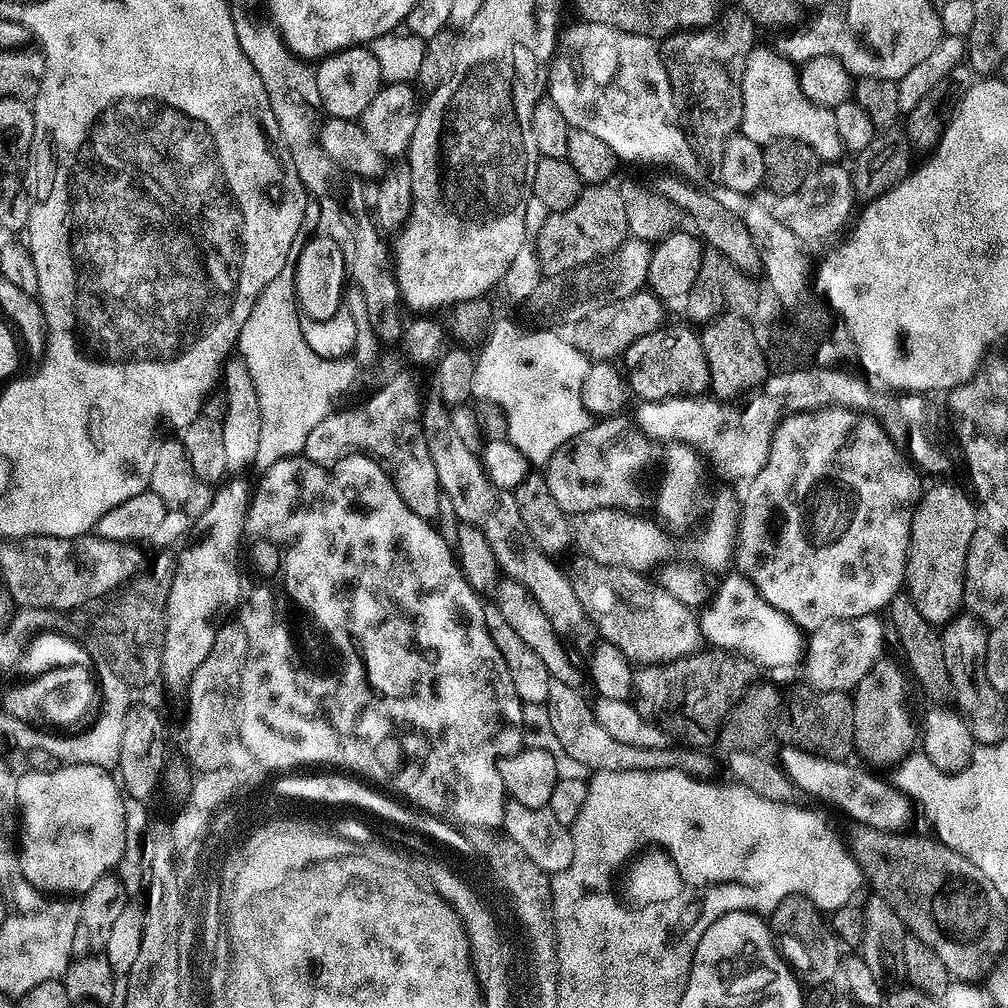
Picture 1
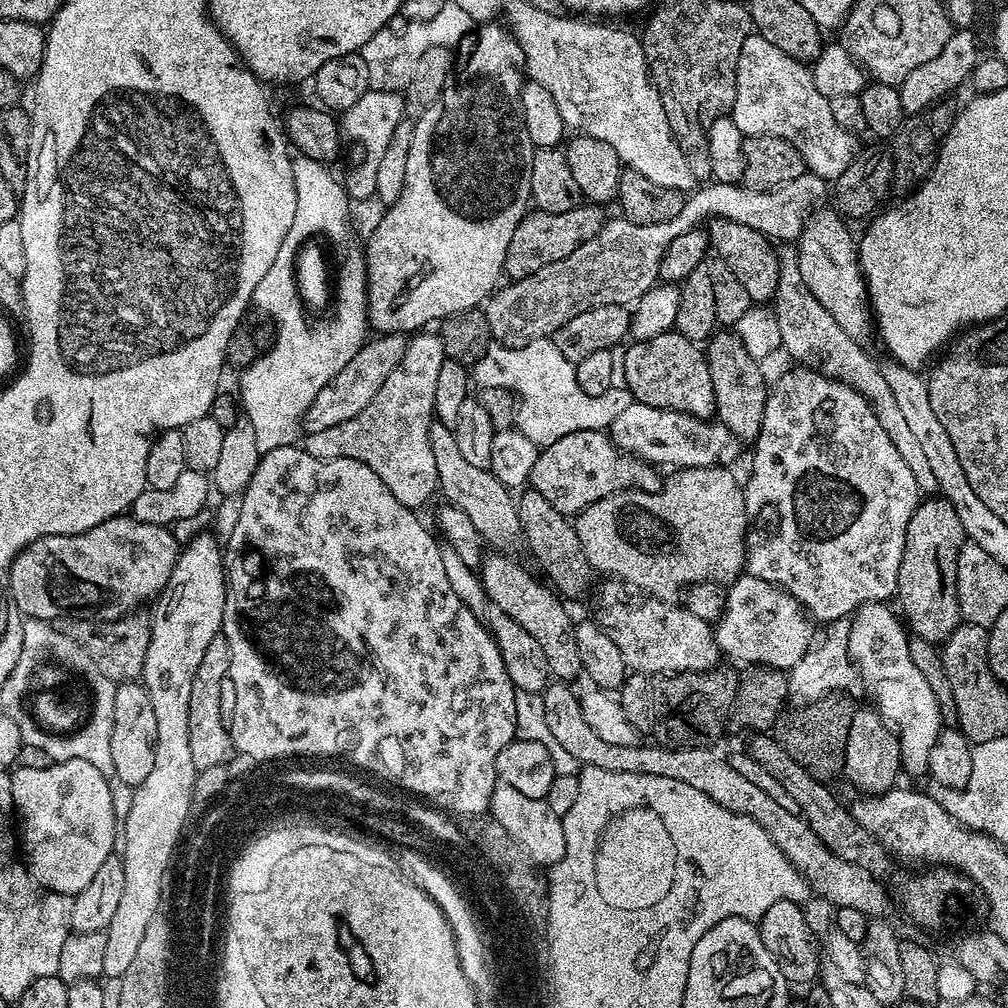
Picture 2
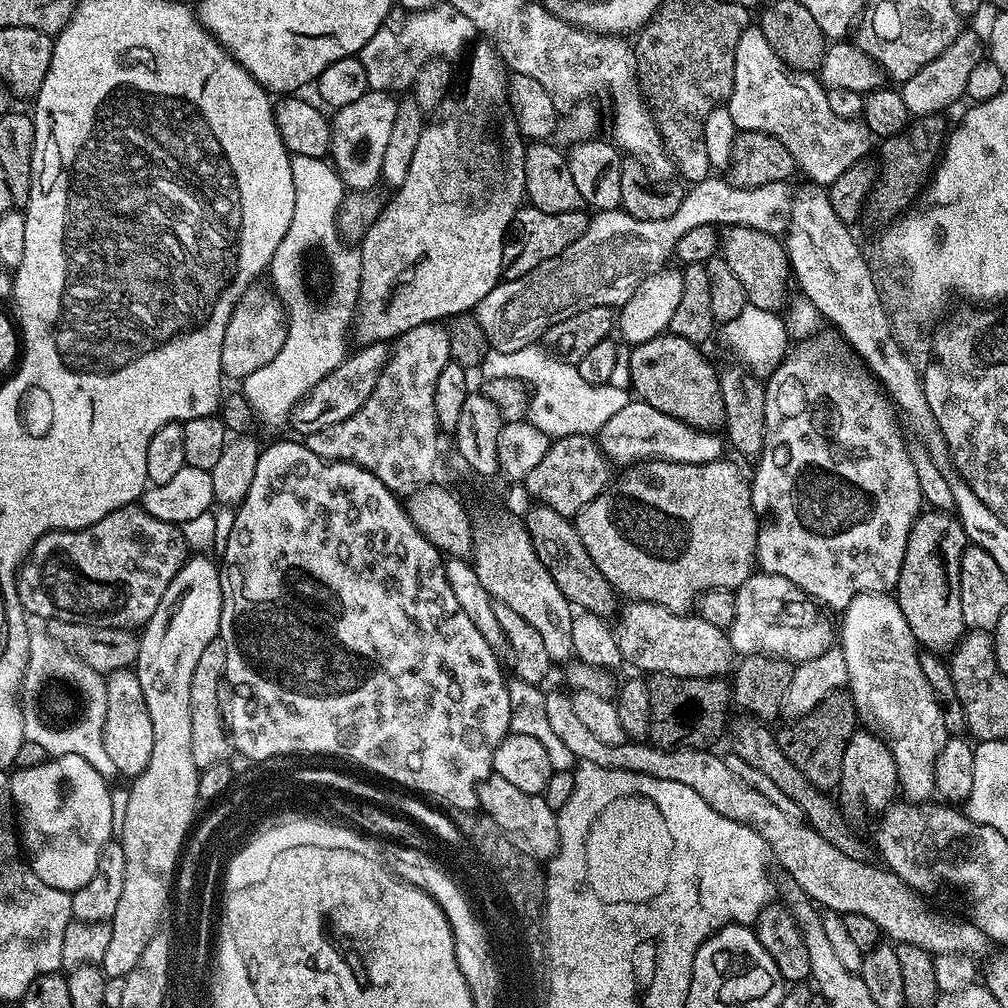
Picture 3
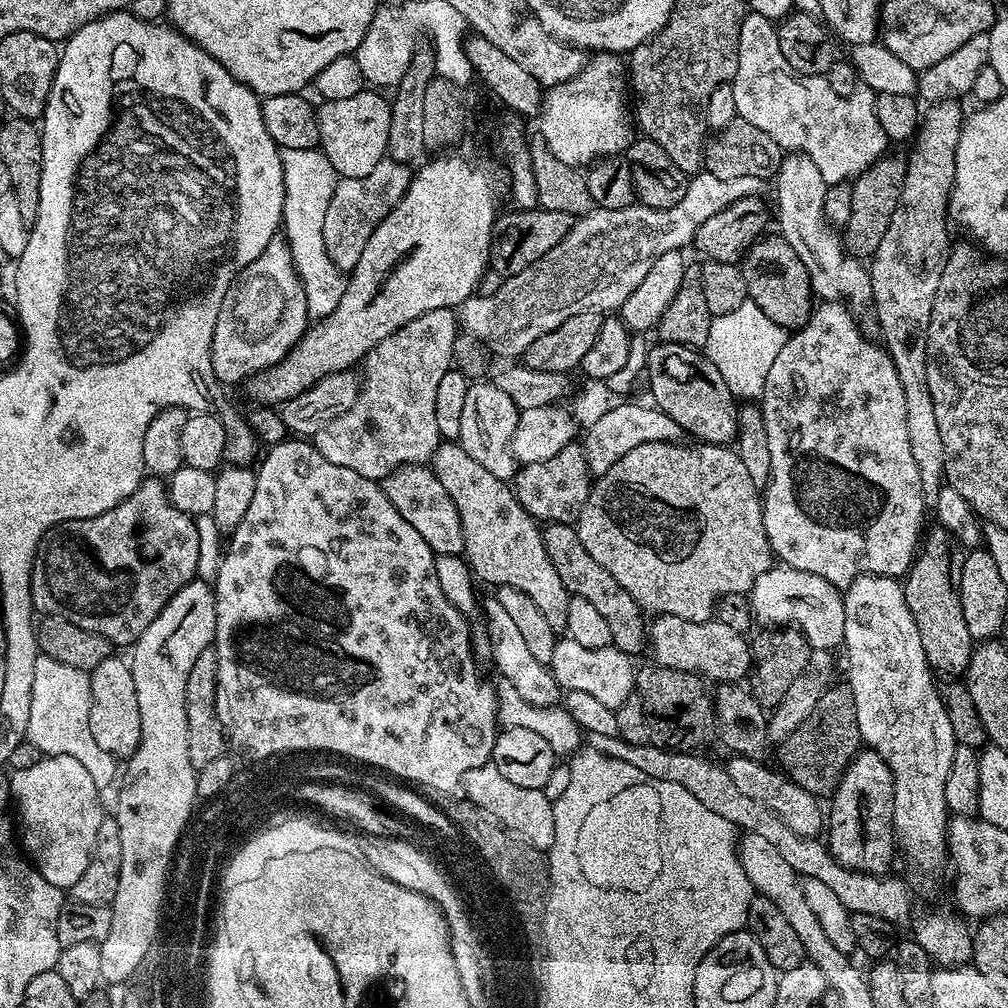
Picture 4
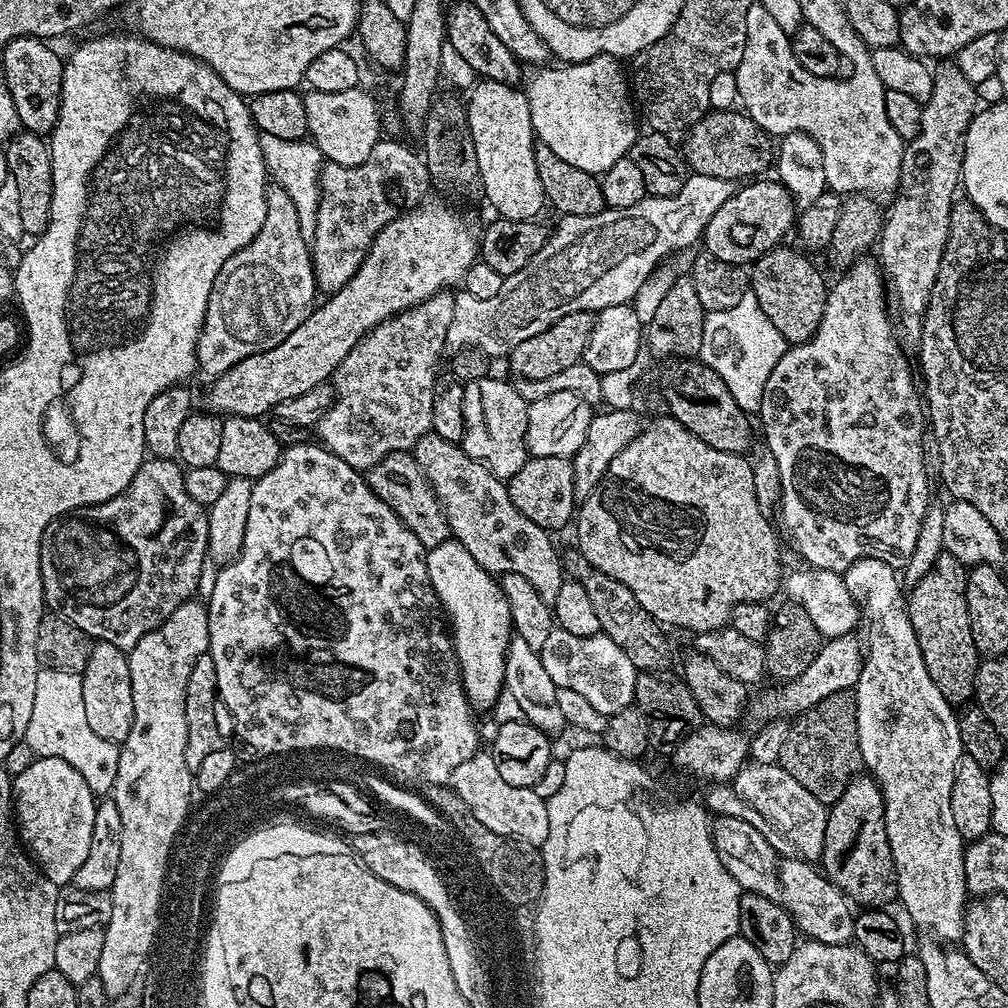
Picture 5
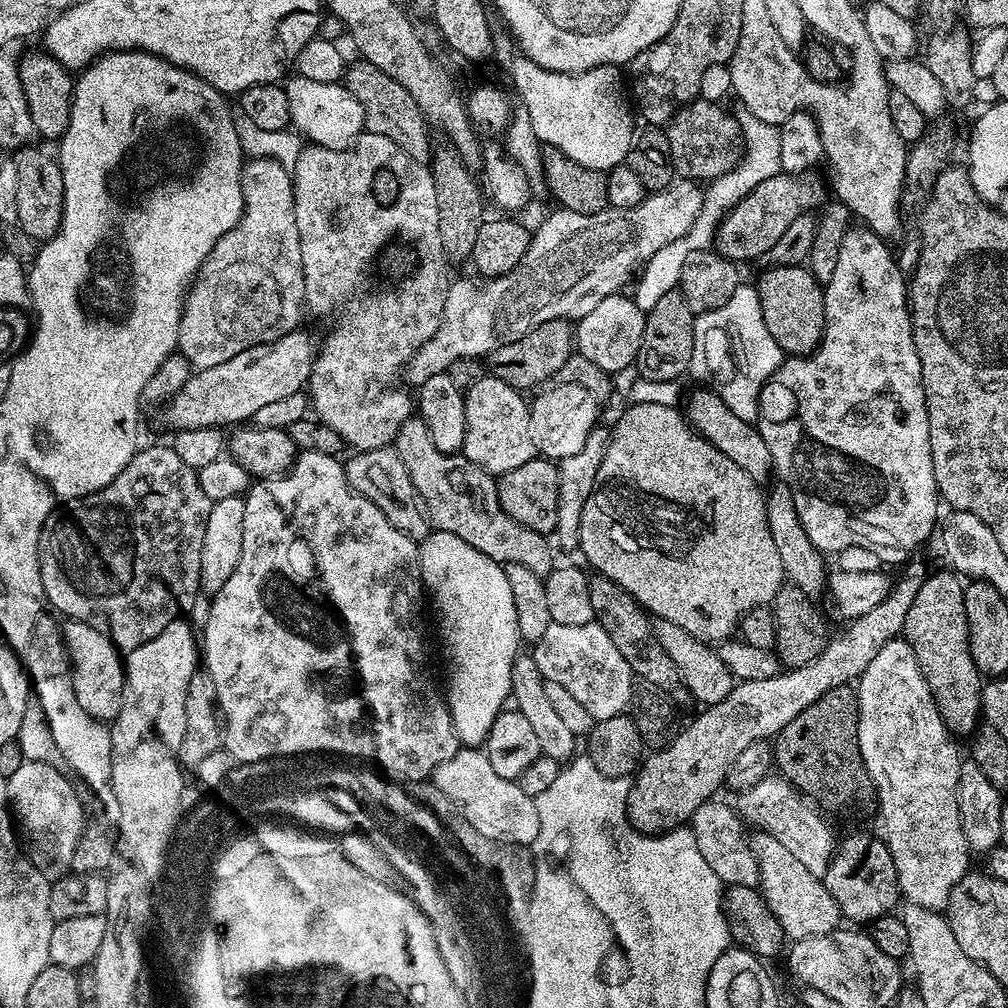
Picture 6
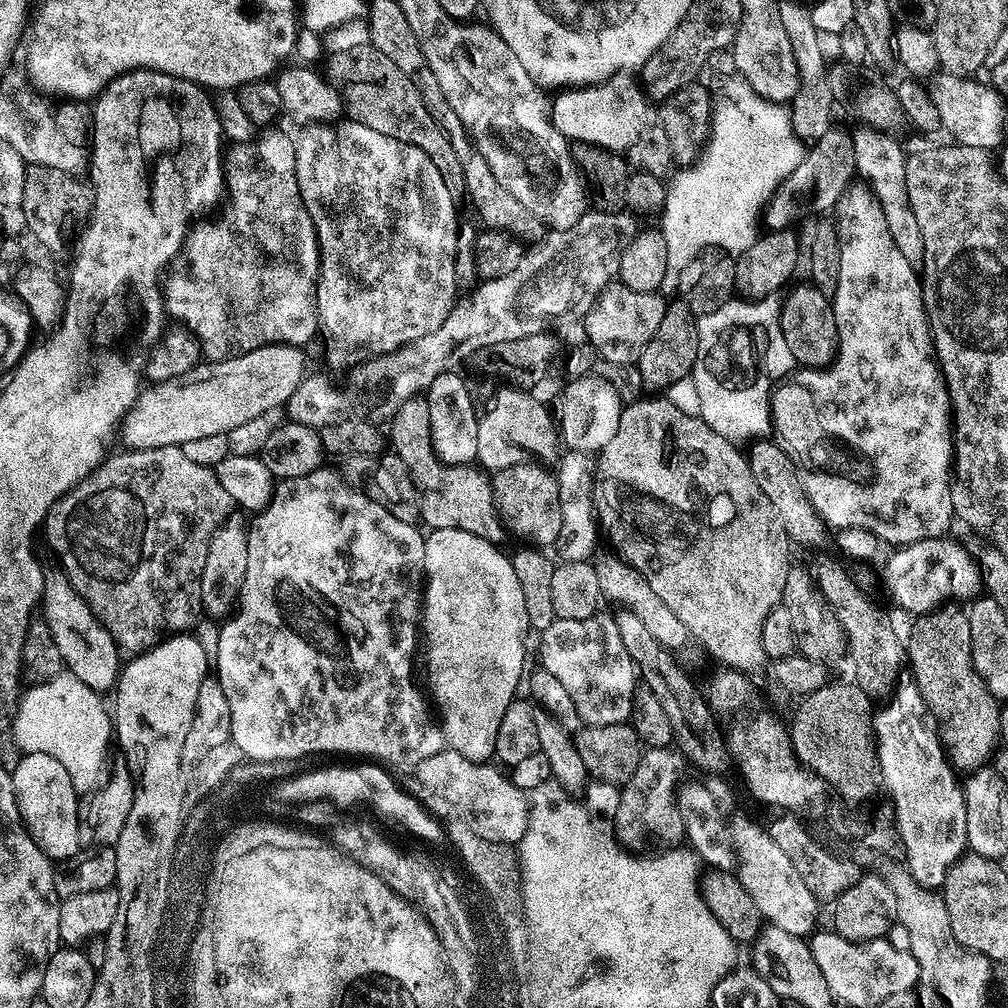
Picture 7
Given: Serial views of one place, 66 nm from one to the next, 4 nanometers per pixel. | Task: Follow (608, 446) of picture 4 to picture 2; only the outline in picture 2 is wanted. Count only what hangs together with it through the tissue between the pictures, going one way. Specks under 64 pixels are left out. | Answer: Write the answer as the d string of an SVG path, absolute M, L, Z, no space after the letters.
M634 402L614 418L610 429L612 443L625 454L631 454L653 465L673 464L673 469L714 468L728 466L739 454L742 444L732 436L721 422L709 418L698 420L685 412L675 412L669 408L655 408Z

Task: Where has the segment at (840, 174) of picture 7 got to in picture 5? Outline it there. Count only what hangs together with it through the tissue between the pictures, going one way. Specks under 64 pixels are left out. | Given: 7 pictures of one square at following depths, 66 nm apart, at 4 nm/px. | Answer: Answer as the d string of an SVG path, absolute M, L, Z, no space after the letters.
M764 179L741 183L732 196L726 198L718 210L714 210L714 218L706 222L702 237L703 251L707 255L718 258L718 262L748 266L771 248L777 247L787 232L793 231L798 212L795 200L779 179Z

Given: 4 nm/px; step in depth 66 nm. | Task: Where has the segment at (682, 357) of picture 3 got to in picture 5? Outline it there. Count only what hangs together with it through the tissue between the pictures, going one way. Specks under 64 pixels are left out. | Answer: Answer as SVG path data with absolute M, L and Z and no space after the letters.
M676 358L665 364L668 365L660 376L660 384L664 387L664 400L670 415L682 422L690 434L702 438L706 446L714 446L714 450L747 453L754 443L749 413L743 412L738 402L734 402L722 378L699 358Z

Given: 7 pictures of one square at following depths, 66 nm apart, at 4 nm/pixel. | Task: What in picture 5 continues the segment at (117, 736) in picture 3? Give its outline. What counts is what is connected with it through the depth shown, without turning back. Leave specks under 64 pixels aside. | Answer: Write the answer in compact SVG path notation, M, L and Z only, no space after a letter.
M105 640L93 643L92 653L86 662L80 681L82 682L82 702L86 706L86 722L90 722L90 730L94 730L94 734L98 734L103 740L123 742L126 734L130 734L130 726L134 722L134 690L130 686L128 652Z

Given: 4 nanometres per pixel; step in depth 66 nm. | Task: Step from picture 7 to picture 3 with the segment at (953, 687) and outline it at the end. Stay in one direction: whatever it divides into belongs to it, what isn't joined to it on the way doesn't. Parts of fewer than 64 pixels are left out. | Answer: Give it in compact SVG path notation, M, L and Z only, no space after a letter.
M924 510L912 523L894 595L921 649L948 654L966 635L958 582L962 554L969 544L964 527L951 511Z

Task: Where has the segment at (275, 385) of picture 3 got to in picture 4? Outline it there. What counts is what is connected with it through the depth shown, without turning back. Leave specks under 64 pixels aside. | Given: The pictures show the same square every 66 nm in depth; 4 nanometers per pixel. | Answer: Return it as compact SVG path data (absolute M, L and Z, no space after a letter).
M319 147L310 149L282 148L280 149L280 161L282 162L282 174L284 175L282 236L288 242L292 261L296 267L296 272L300 276L300 283L304 285L309 317L313 321L319 322L331 314L338 306L338 302L342 302L342 294L348 285L345 273L328 257L326 242L322 238L322 225L326 222L326 206L330 206L330 198L336 189L338 177L334 166L330 166L330 158L326 158L326 154Z

